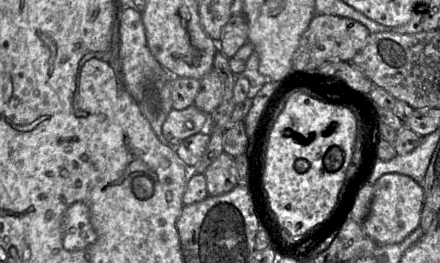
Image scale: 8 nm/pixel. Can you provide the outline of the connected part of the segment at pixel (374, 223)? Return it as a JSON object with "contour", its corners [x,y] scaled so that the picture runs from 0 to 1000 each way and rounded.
{"contour":[[[880,658],[850,700],[841,802],[825,848],[830,886],[857,928],[911,924],[955,859],[964,730],[955,700],[925,665]]]}

